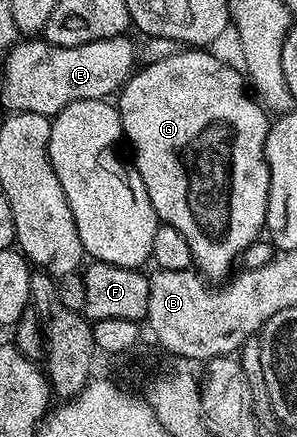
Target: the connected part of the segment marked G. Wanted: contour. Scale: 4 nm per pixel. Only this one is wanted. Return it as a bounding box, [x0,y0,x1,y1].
[116,50,272,282]

